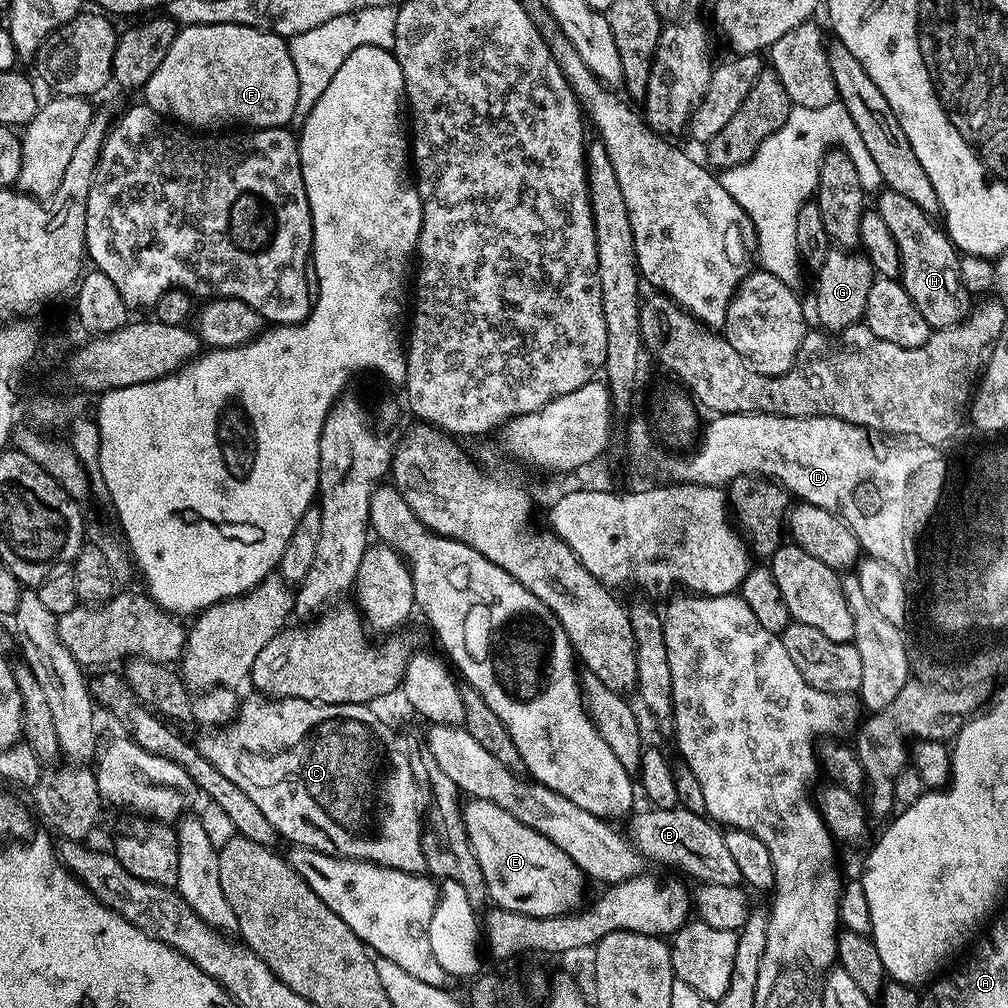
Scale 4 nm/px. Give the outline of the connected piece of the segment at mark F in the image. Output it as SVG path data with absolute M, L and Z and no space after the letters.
M233 24L181 27L176 33L170 50L166 50L166 58L162 58L162 66L158 66L158 70L154 70L154 74L150 74L150 78L144 84L142 95L145 96L143 99L150 102L151 107L157 109L161 116L174 118L177 125L187 126L189 129L196 128L199 124L204 128L212 128L215 124L236 124L232 126L243 126L248 130L282 128L291 125L296 114L298 70L294 70L294 62L290 58L290 50L288 49L288 40L273 32L263 32L262 30L254 30L250 26L234 26Z

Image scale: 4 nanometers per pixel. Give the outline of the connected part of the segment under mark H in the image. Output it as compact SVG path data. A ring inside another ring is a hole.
M881 191L881 196L874 203L875 212L882 216L890 230L900 255L899 281L906 294L918 306L922 318L926 318L929 329L949 328L961 324L970 311L970 294L960 281L961 253L958 251L947 231L936 224L929 213L923 212L910 198L897 192Z

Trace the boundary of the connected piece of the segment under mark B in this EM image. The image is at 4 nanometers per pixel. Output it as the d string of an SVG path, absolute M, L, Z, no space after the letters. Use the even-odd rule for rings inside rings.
M679 806L646 810L633 813L626 822L628 823L626 834L630 842L639 849L645 859L676 866L703 883L717 882L722 885L741 883L738 865L729 853L723 831L713 821L705 815L688 812Z

